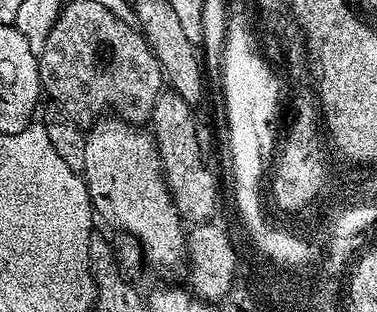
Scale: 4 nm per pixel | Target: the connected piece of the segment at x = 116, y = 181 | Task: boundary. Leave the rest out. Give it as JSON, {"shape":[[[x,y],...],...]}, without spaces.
{"shape":[[[104,117],[87,132],[86,153],[84,154],[84,184],[88,187],[90,201],[95,214],[108,223],[121,227],[131,238],[137,240],[143,254],[152,263],[176,263],[186,255],[186,223],[180,218],[176,200],[168,189],[164,178],[164,164],[160,158],[160,148],[155,138],[147,130],[127,123],[119,117]]]}

